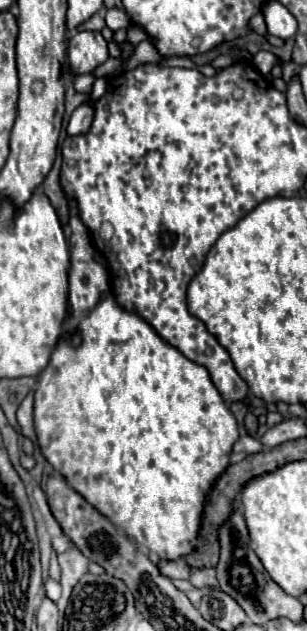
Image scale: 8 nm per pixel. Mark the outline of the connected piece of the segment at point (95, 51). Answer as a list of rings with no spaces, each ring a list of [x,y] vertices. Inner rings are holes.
[[[77,31],[67,39],[67,63],[73,75],[93,73],[107,57],[107,41],[99,31]]]

